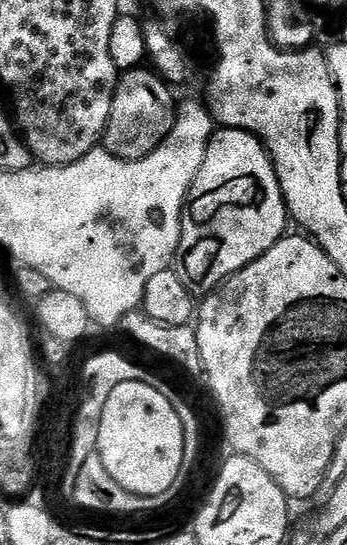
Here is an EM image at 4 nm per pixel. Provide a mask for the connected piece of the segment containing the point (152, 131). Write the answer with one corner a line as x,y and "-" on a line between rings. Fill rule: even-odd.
139,66
121,73
118,88
114,92
104,147
107,152
120,157
121,160
139,160
152,154
152,150
156,150
156,146
160,146
160,142
168,138
174,125
176,99
174,100
173,94
170,93
171,85
157,72
153,70
145,72
144,69
145,67

